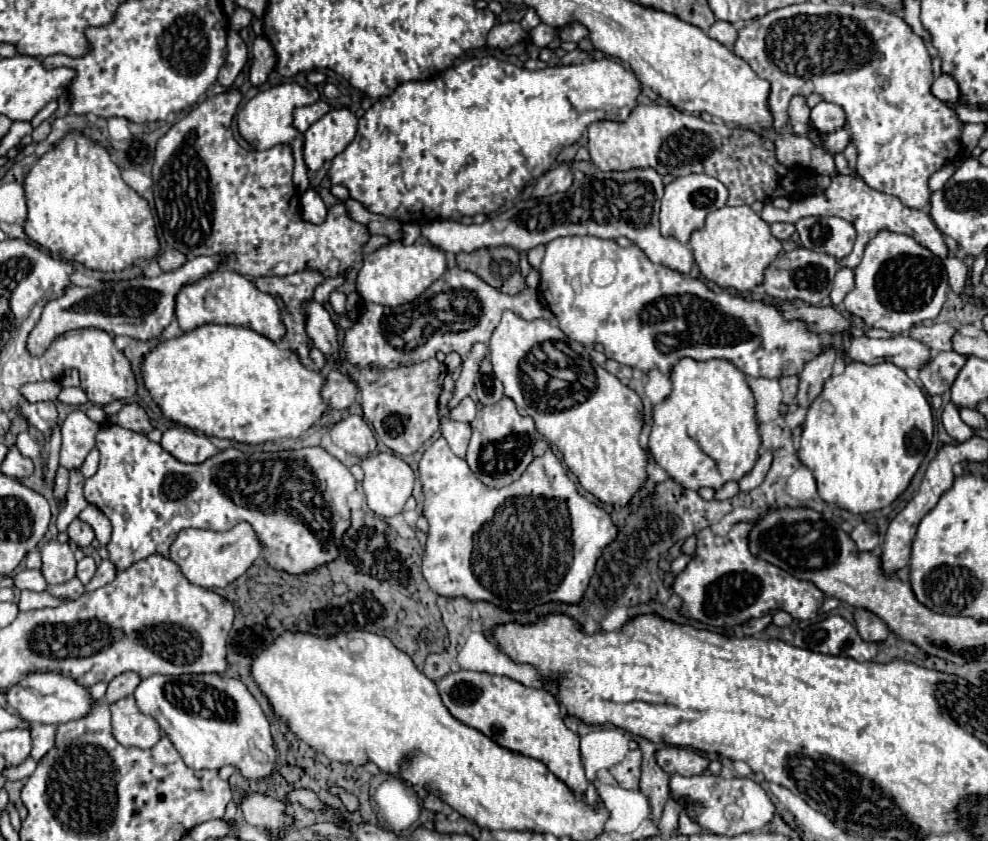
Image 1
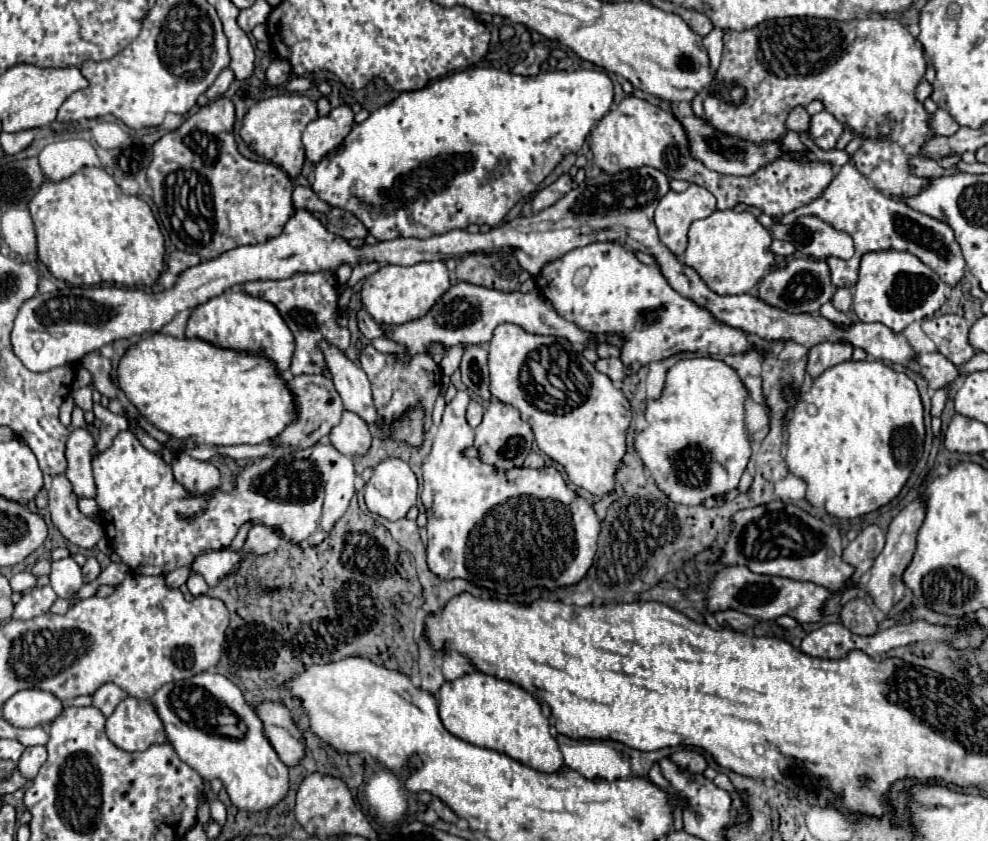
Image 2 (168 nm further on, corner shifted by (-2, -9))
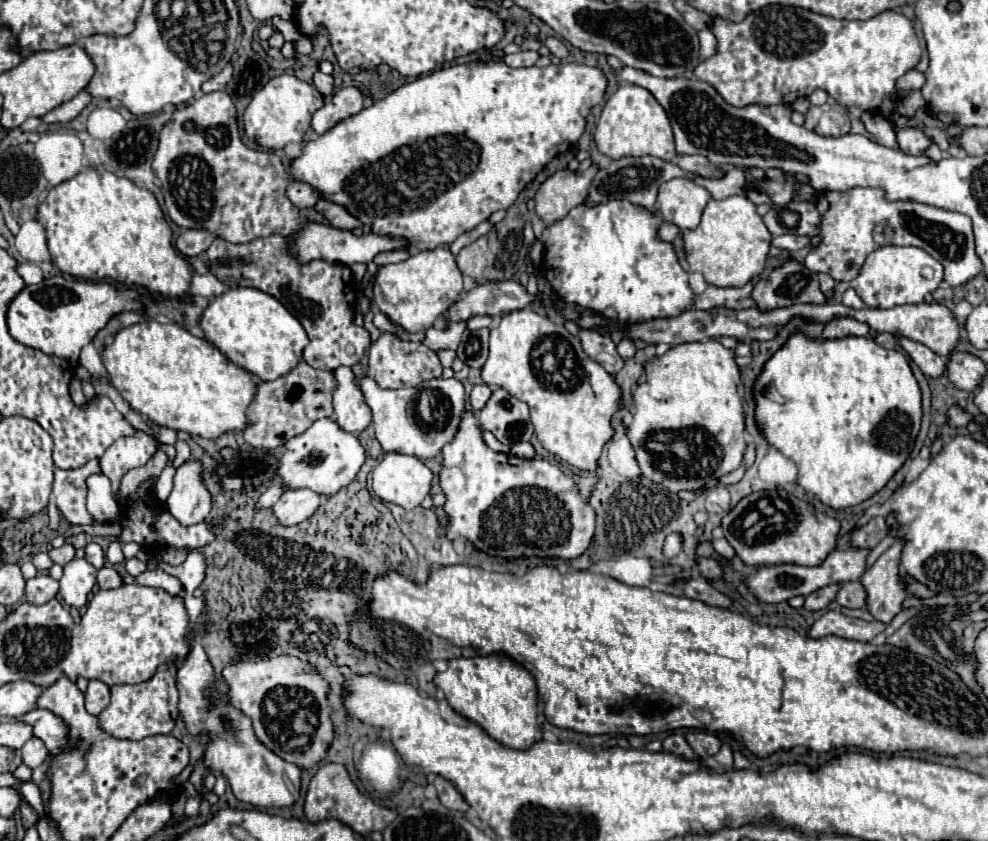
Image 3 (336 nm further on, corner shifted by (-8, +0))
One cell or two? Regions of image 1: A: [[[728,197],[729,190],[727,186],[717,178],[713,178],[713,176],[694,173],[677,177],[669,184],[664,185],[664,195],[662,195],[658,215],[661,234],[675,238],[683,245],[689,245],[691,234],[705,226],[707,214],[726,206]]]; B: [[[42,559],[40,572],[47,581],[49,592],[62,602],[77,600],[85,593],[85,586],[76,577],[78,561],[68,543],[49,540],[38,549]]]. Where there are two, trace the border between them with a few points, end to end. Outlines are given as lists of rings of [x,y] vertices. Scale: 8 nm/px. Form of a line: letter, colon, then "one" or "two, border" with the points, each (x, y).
A: one
B: two, border (75, 577), (73, 576), (62, 583), (48, 585)

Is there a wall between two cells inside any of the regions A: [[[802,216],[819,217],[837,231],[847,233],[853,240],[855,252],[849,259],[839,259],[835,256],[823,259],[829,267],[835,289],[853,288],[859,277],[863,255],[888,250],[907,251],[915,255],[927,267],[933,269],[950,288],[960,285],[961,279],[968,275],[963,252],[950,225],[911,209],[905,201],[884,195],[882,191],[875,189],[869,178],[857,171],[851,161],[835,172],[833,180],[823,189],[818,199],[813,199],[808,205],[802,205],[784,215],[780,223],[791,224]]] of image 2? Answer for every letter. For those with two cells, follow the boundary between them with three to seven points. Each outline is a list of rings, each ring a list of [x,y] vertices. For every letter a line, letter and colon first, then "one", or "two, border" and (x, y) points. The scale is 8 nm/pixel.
A: one

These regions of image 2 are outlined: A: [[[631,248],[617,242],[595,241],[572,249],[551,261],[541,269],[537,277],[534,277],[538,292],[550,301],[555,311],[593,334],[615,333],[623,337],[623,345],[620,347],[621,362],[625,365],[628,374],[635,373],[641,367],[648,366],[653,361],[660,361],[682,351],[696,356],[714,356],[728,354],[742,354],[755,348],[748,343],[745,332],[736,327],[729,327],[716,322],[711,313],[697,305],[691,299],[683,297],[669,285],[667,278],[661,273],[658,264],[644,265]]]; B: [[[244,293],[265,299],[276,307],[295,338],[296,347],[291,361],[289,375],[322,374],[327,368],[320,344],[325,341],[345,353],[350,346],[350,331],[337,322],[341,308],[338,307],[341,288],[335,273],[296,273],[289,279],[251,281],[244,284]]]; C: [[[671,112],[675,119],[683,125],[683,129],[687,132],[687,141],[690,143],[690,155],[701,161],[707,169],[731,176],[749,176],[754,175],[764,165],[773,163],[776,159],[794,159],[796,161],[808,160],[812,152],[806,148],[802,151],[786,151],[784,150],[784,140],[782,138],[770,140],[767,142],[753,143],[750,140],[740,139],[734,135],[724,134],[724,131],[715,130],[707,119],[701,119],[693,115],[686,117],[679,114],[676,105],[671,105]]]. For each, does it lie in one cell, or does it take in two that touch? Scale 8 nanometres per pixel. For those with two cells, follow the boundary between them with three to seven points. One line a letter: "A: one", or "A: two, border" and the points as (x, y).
A: one
B: one
C: one

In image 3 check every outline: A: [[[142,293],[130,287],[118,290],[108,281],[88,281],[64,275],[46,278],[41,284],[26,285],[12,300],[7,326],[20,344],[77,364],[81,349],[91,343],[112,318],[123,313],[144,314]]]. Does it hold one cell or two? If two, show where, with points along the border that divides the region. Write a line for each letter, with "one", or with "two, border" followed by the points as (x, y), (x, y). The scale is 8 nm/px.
A: one

